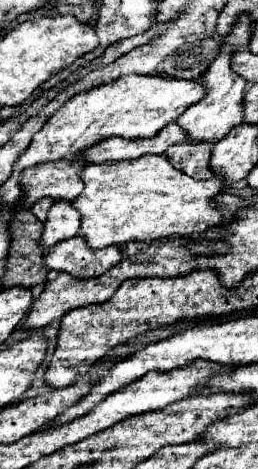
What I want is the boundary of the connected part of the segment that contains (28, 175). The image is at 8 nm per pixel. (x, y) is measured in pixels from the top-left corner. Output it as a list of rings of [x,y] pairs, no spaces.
[[[57,160],[27,168],[21,172],[21,192],[25,192],[25,200],[21,200],[17,208],[27,208],[41,198],[73,202],[83,190],[79,178],[83,166],[85,162],[81,160]]]

